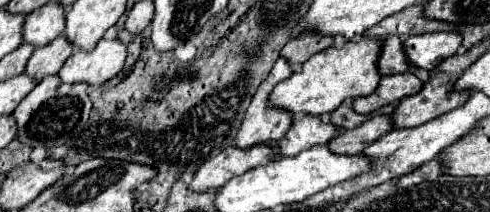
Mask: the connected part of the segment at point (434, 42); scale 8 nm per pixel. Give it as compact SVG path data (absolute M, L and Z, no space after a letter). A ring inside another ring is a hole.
M437 32L437 34L409 36L403 42L403 50L405 50L407 62L411 62L411 66L431 72L441 60L455 54L461 40L463 38L457 32Z

